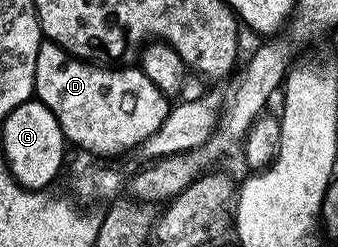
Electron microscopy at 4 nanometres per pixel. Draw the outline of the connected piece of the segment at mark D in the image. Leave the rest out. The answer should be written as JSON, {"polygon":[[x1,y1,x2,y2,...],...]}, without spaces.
{"polygon":[[48,40,42,41,37,53,33,88,36,101,55,112,66,139,93,154,136,151,159,132,159,124,163,124,171,109,170,99,136,65,114,68,84,62]]}

